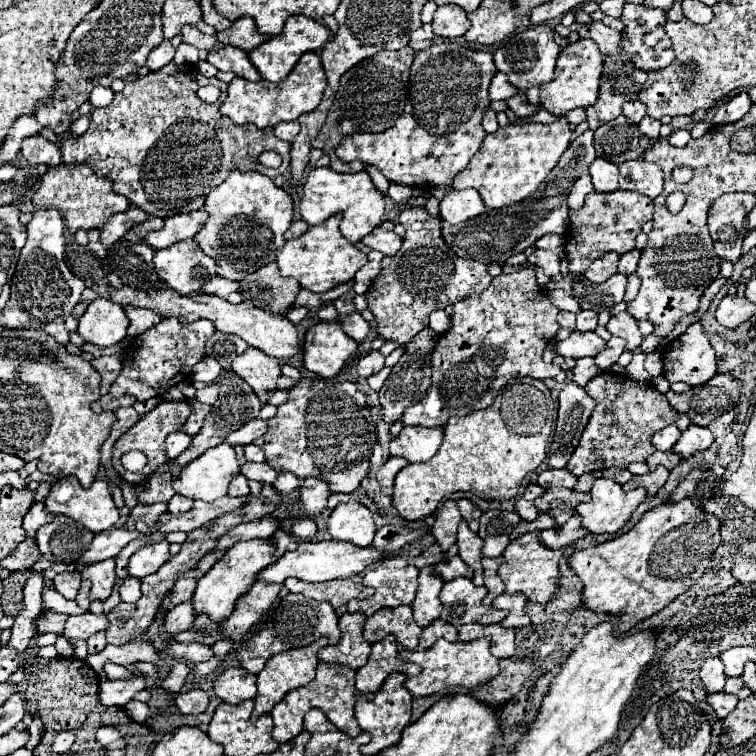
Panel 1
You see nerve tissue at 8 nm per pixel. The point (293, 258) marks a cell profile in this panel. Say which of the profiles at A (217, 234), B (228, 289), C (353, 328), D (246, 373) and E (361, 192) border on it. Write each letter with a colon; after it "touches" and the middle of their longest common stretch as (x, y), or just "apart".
A: touches (277, 249)
B: apart
C: apart
D: apart
E: touches (339, 226)

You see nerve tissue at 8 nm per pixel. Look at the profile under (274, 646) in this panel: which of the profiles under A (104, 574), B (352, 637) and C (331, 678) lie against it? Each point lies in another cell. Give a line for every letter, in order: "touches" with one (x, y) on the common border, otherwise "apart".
A: apart
B: touches (340, 631)
C: apart

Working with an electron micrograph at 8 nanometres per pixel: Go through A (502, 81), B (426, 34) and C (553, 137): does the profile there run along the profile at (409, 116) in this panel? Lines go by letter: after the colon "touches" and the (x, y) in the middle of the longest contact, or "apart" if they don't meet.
A: touches (489, 85)
B: touches (424, 48)
C: touches (469, 161)

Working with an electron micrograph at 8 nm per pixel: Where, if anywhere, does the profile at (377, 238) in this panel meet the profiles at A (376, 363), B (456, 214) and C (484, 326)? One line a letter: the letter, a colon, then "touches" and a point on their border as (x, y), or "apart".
A: apart
B: apart
C: apart

